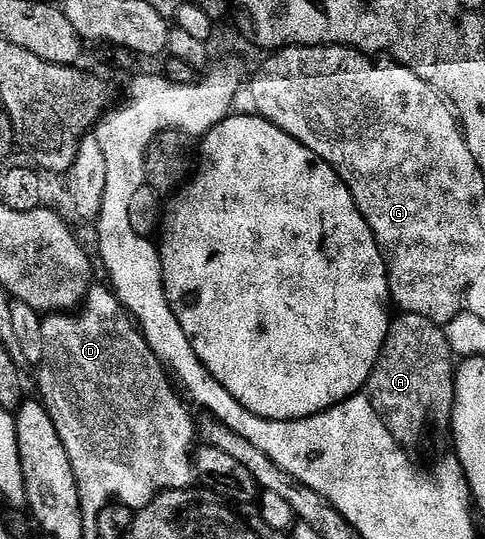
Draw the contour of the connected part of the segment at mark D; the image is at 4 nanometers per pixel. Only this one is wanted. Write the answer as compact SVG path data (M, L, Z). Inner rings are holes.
M98 284L93 285L75 312L49 313L43 319L41 328L43 355L42 362L35 371L37 372L36 386L40 389L38 398L50 412L50 416L58 428L58 434L67 448L73 467L81 475L84 473L90 481L97 482L106 493L116 497L113 499L119 505L128 507L129 511L132 512L139 512L144 507L153 505L154 499L157 496L163 495L169 490L189 489L193 485L192 478L194 479L194 445L192 446L194 422L192 426L192 418L188 415L187 408L184 407L185 399L178 393L169 371L164 363L160 361L158 355L152 351L150 344L144 339L144 335L141 334L140 328L136 325L132 315L116 299L116 295L112 293L111 289L104 284L101 284L101 286L98 286Z

